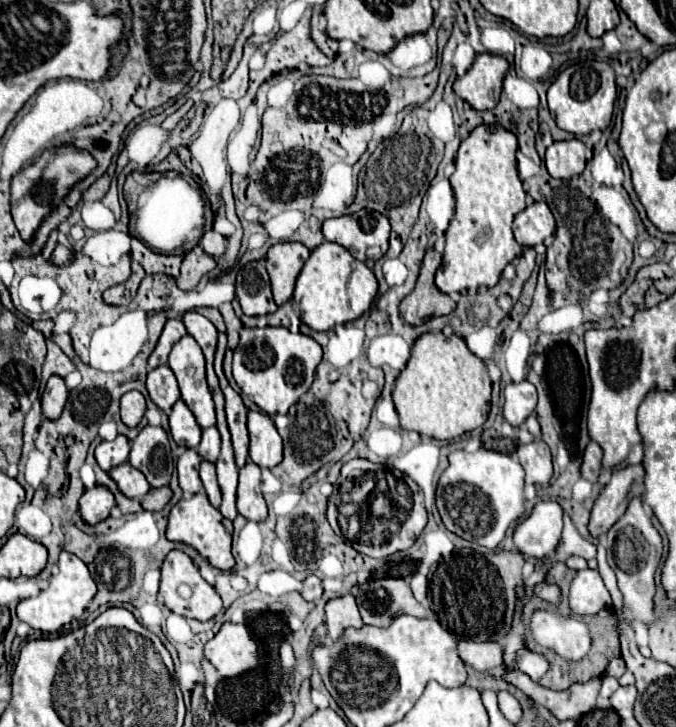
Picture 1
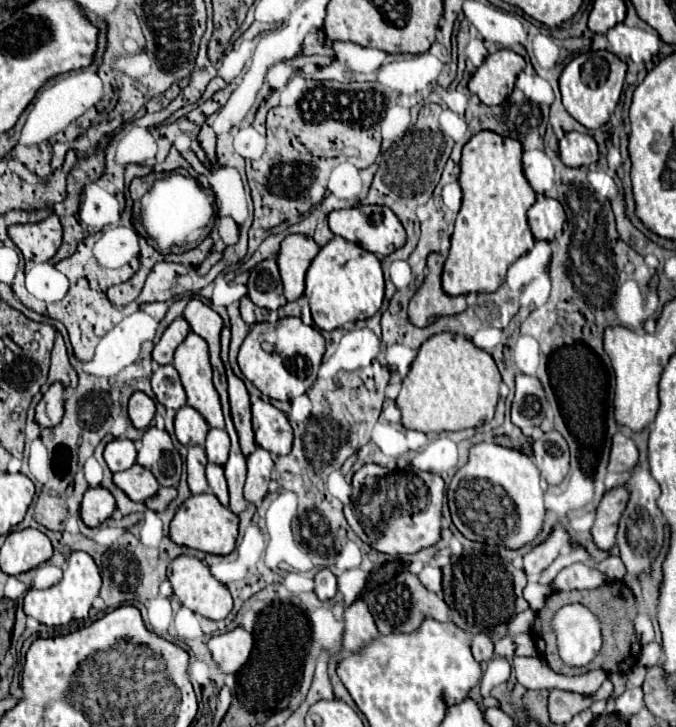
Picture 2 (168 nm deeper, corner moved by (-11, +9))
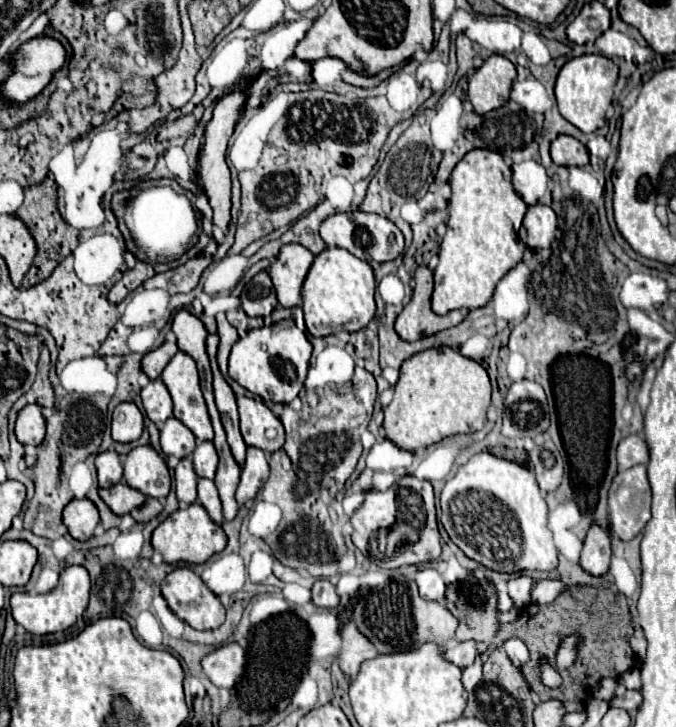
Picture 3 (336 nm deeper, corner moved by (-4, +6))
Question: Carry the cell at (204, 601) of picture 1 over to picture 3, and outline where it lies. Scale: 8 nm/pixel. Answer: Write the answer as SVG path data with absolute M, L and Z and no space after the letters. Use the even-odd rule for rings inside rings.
M189 566L175 568L171 574L167 574L167 578L161 582L161 592L163 592L163 598L167 600L169 608L177 614L177 618L187 622L195 630L219 628L226 618L226 609L219 602L219 598L205 586L205 582Z

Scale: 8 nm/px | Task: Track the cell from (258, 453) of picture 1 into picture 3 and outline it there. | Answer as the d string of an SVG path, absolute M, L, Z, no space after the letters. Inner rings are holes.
M239 396L237 408L241 418L241 434L247 446L255 446L265 452L277 452L283 446L283 424L263 402Z

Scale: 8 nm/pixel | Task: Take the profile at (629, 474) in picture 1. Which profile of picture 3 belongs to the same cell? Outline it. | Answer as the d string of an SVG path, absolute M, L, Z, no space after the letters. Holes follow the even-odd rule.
M591 526L583 552L581 552L581 568L591 576L605 576L609 570L611 558L611 536L607 530L599 526Z

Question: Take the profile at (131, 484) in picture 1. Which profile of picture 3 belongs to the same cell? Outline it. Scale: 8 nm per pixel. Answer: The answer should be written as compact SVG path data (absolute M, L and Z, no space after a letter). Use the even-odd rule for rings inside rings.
M119 482L117 486L111 486L109 490L99 490L99 496L111 508L111 512L117 516L129 514L133 508L137 508L145 502L145 496L137 494L137 490L129 490L129 486L125 486L125 482Z

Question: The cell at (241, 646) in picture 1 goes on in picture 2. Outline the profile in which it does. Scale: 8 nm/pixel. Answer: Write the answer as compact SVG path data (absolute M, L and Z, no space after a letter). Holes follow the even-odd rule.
M236 627L228 633L214 635L208 643L214 661L220 665L224 673L236 673L250 657L254 647L254 637L244 629Z

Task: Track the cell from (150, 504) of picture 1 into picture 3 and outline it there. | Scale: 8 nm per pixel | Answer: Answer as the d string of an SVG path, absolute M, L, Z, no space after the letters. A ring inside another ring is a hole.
M147 498L137 510L133 510L131 512L131 516L135 518L135 522L139 522L139 524L145 524L145 522L149 522L151 518L155 518L159 512L163 510L163 504L161 504L161 500L155 500L155 498Z

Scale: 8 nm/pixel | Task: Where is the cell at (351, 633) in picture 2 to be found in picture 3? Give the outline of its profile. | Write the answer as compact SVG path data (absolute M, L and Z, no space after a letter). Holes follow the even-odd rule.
M349 622L341 628L341 638L343 638L343 646L341 646L341 654L339 654L339 666L347 678L355 678L361 662L375 658L379 652L357 630L357 626L353 626L353 622Z

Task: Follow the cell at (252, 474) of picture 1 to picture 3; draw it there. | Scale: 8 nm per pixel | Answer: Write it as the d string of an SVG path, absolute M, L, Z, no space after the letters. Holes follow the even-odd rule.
M249 446L247 448L247 462L241 468L241 482L237 486L237 502L245 504L247 500L255 498L257 492L269 478L269 464L263 450Z

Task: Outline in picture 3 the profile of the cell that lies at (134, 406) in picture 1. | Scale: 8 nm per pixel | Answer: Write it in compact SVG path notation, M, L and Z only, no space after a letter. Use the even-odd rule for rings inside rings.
M123 402L115 408L111 420L115 442L135 442L143 432L143 416L133 402Z

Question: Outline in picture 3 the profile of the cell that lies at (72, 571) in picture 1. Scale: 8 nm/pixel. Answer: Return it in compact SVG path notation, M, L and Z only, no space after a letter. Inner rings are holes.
M69 566L61 572L59 584L55 590L51 590L45 596L31 596L27 592L17 592L11 596L9 604L11 604L11 614L15 618L15 622L19 626L23 626L27 632L31 634L53 634L63 632L69 626L73 626L77 622L77 618L83 616L85 608L87 608L87 600L89 600L89 574L85 574L83 566Z

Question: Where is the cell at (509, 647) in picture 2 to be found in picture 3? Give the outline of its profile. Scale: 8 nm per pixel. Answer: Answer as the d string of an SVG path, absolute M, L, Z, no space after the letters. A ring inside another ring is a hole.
M479 658L473 666L463 670L463 688L473 690L477 686L477 682L481 682L481 660Z

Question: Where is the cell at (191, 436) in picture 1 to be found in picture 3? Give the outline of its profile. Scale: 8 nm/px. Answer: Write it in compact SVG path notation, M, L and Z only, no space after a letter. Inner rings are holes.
M169 418L161 430L161 452L163 456L189 458L195 450L195 438L191 430L185 430L177 418Z

